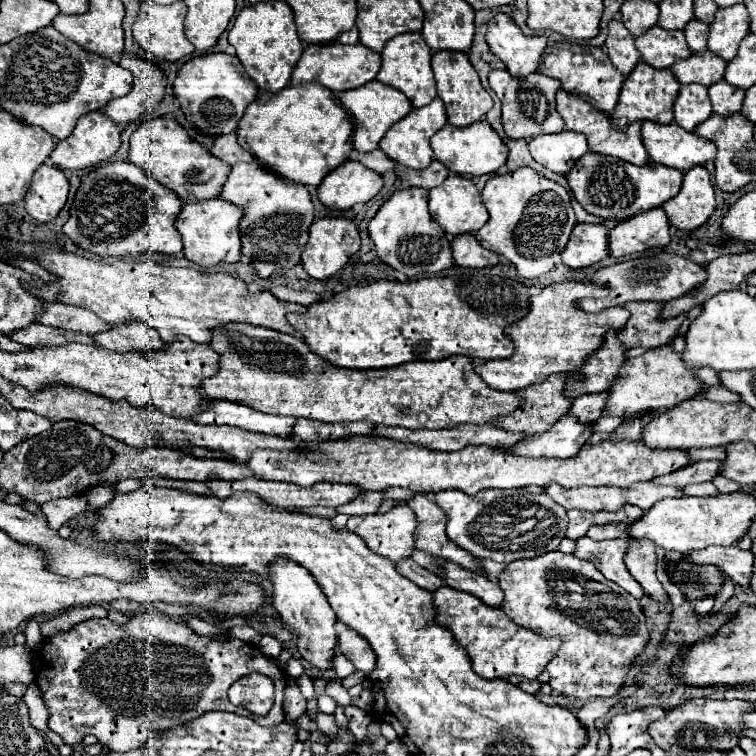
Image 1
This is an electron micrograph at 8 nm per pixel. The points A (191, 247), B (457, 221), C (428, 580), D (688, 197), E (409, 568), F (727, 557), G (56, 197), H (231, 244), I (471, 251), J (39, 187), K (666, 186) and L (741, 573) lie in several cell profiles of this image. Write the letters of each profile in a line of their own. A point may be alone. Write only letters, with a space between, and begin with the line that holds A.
A H
B
C E
D
F L
G J
I
K

